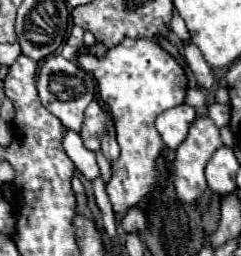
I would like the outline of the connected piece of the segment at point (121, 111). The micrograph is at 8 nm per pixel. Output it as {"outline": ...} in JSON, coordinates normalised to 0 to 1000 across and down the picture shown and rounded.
{"outline":[[[515,148],[498,172],[448,188],[415,227],[340,195],[315,234],[340,273],[390,297],[415,391],[456,430],[481,492],[498,609],[465,633],[465,680],[440,711],[440,750],[473,813],[490,922],[515,922],[523,906],[498,875],[515,836],[589,773],[606,773],[639,742],[647,711],[672,703],[672,672],[656,664],[647,625],[680,586],[680,555],[639,492],[639,469],[680,430],[763,406],[780,305],[763,266],[631,148]]]}

